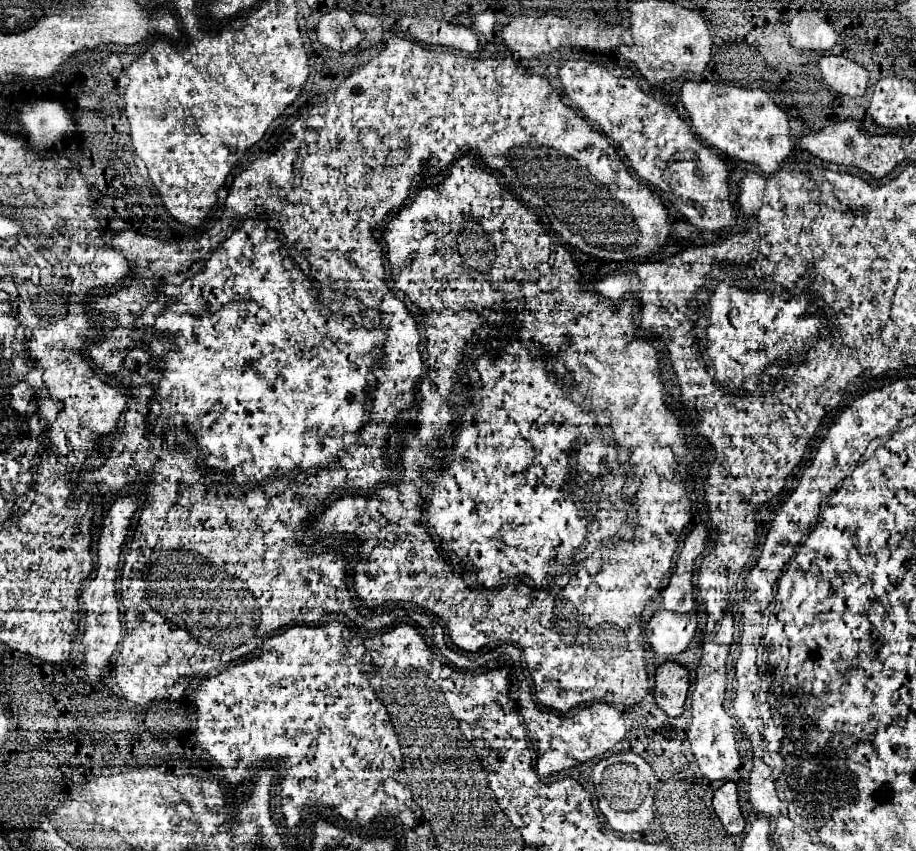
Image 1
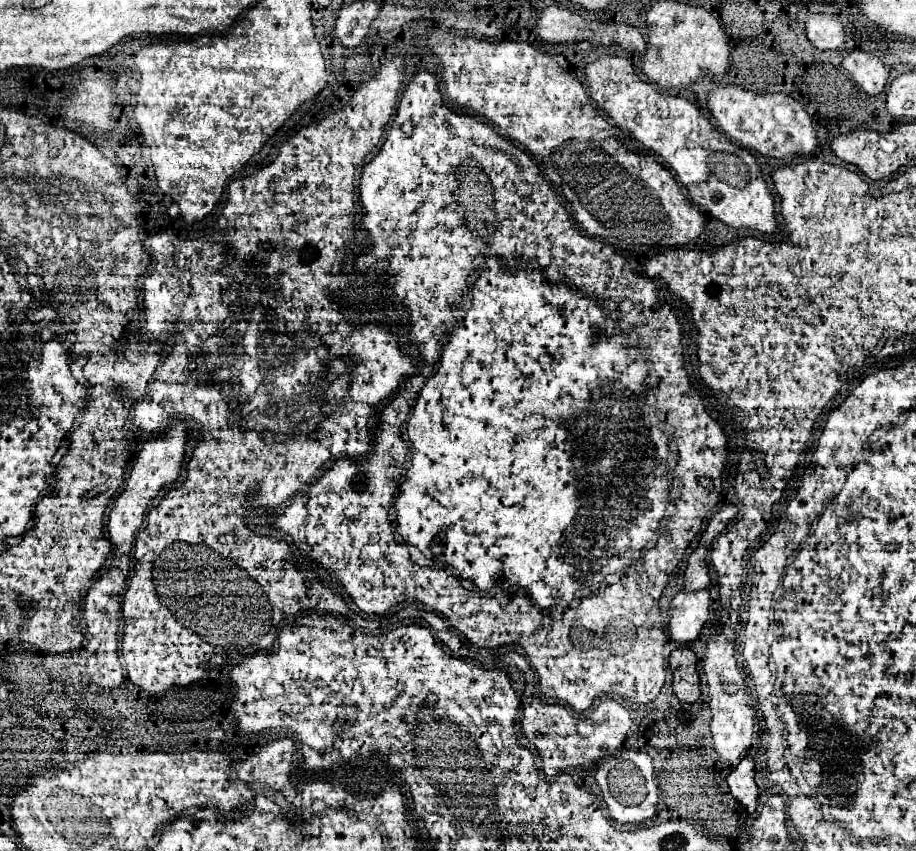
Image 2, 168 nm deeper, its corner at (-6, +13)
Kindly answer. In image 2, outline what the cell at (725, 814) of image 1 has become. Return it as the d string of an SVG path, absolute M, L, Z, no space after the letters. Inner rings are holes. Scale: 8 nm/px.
M745 757L727 777L731 794L737 801L747 807L747 813L752 814L757 808L759 789L755 783L755 763L751 757Z

